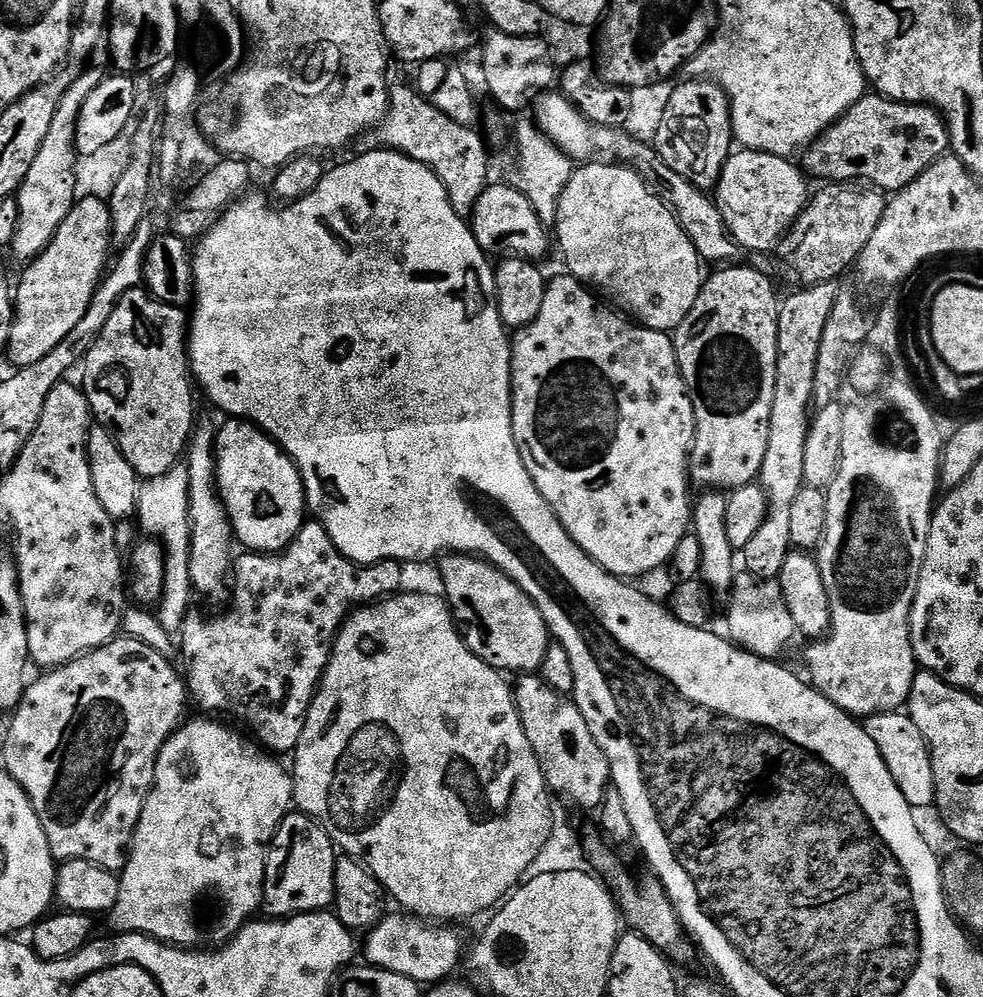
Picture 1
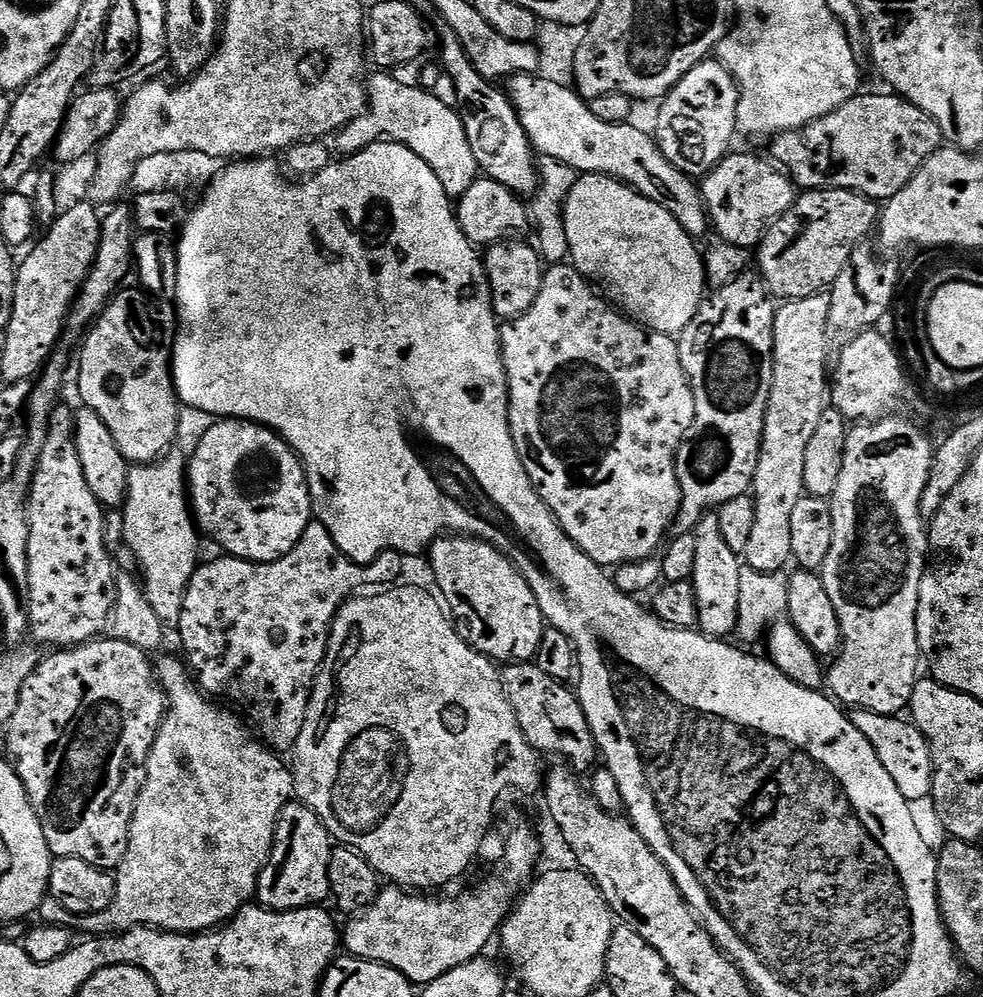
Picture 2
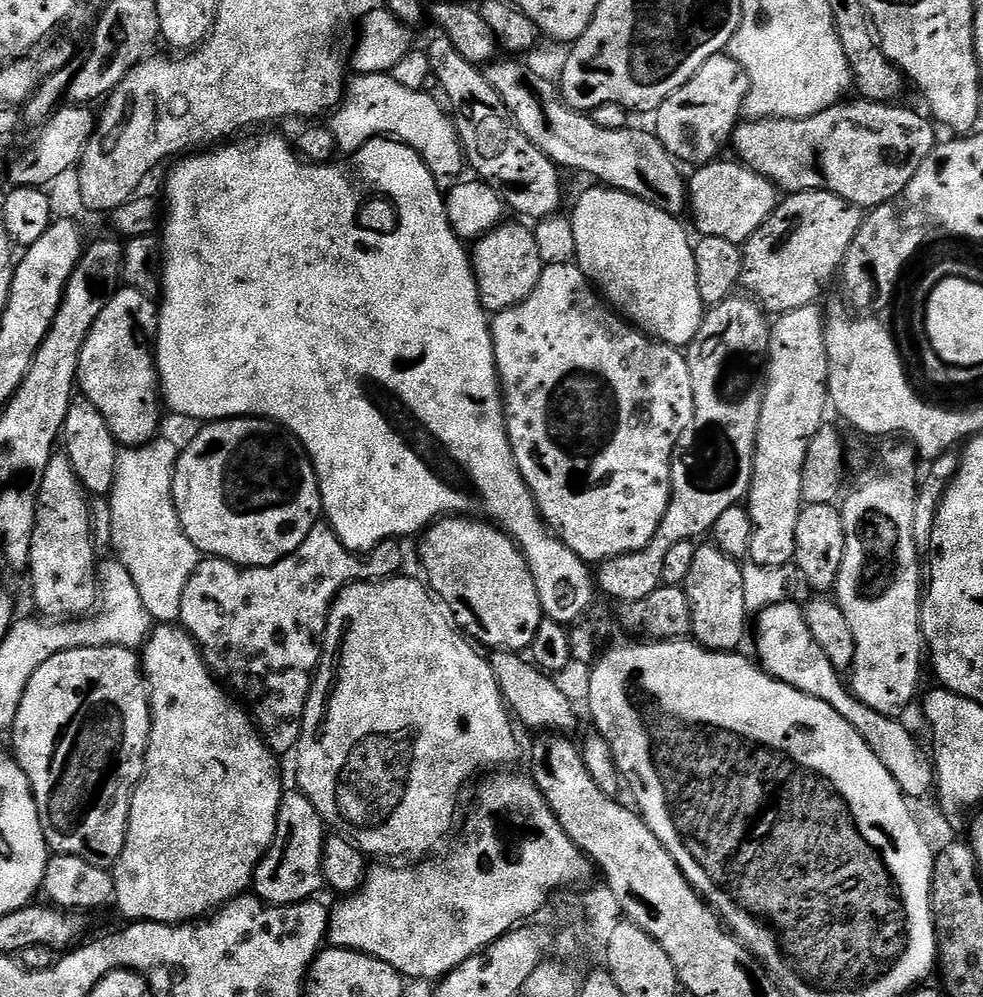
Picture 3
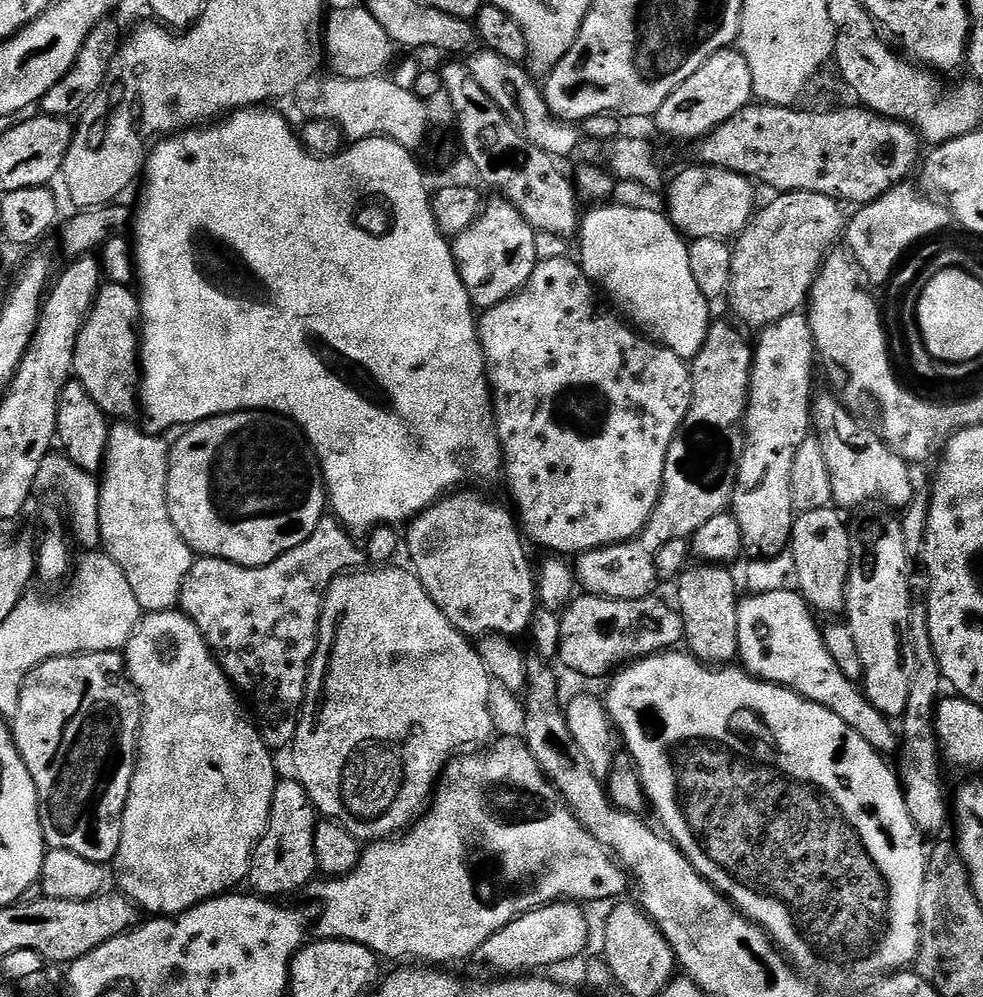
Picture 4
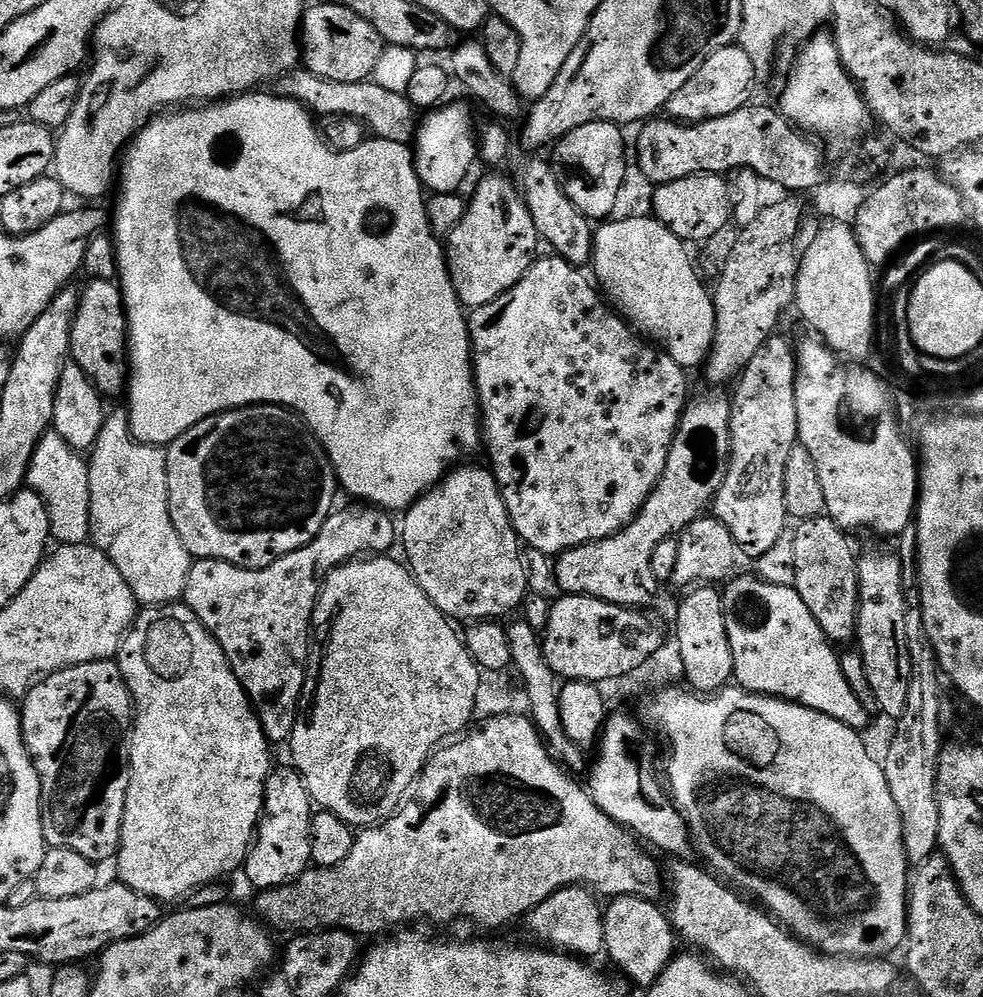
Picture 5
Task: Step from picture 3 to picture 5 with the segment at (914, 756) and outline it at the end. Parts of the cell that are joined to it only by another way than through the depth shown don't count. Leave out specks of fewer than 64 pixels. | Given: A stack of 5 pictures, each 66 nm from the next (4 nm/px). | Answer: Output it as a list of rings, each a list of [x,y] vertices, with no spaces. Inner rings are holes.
[[[743,574],[737,575],[735,578],[727,581],[726,587],[723,589],[722,595],[724,598],[724,612],[728,615],[726,618],[726,626],[728,627],[730,648],[734,650],[735,683],[743,688],[745,692],[757,692],[760,696],[777,696],[779,700],[788,700],[791,704],[801,704],[810,710],[818,710],[822,714],[826,714],[830,718],[834,718],[846,726],[850,726],[857,730],[864,730],[864,727],[866,727],[868,721],[870,721],[870,715],[866,709],[863,708],[862,702],[855,696],[854,691],[851,690],[850,684],[843,674],[842,666],[840,665],[840,656],[833,642],[831,642],[827,634],[823,632],[822,628],[815,620],[814,615],[806,608],[806,603],[802,602],[802,598],[799,597],[795,588],[771,584],[765,580],[761,580],[760,577],[755,574],[749,574],[749,576],[743,576]]]

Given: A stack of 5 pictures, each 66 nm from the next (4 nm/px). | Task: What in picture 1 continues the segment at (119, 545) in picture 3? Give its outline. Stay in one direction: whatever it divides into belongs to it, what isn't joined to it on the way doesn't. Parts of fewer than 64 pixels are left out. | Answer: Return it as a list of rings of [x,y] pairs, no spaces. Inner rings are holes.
[[[176,463],[169,472],[162,474],[153,480],[144,480],[140,485],[138,494],[138,506],[136,507],[135,519],[140,520],[140,528],[145,537],[157,541],[164,549],[164,592],[160,595],[160,602],[155,609],[156,617],[162,622],[162,626],[168,632],[179,634],[182,630],[182,622],[188,611],[194,607],[194,589],[190,578],[190,542],[192,541],[192,523],[188,514],[188,470],[183,463]]]

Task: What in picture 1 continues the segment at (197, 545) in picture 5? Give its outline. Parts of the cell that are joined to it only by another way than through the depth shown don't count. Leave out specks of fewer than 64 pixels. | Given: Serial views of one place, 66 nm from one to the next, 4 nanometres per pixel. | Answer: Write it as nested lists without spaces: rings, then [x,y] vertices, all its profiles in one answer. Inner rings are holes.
[[[239,418],[225,419],[224,425],[219,425],[216,434],[216,487],[220,494],[220,500],[224,503],[224,509],[228,515],[228,521],[232,524],[232,535],[237,545],[245,544],[247,551],[252,554],[279,554],[291,544],[293,538],[300,533],[301,528],[306,523],[306,501],[304,498],[304,483],[300,477],[300,471],[296,463],[288,457],[283,448],[268,435],[263,432],[261,428],[256,427],[255,424],[241,420]]]

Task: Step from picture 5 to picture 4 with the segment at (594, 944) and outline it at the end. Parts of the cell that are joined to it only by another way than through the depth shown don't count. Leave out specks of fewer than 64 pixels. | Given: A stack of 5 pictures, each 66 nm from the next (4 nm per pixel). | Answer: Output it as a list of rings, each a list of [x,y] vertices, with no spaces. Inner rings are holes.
[[[553,902],[543,904],[532,912],[527,912],[510,921],[498,934],[494,934],[476,951],[478,962],[492,978],[516,978],[521,974],[532,974],[535,968],[548,968],[551,964],[564,964],[575,956],[580,956],[588,948],[588,916],[576,902]]]

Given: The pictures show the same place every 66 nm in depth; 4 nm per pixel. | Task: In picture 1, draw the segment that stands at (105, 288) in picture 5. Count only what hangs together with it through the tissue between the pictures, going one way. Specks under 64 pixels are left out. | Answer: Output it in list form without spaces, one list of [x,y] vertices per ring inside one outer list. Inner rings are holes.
[[[139,286],[130,289],[114,306],[114,312],[110,315],[109,321],[106,322],[106,326],[102,327],[101,332],[97,336],[97,340],[94,341],[92,348],[85,354],[82,361],[82,369],[84,368],[82,391],[84,397],[88,400],[88,405],[92,408],[95,423],[114,437],[122,450],[122,454],[126,454],[126,462],[130,462],[130,466],[134,466],[137,476],[144,480],[158,478],[162,474],[169,472],[178,463],[181,457],[185,455],[194,427],[194,419],[192,420],[192,388],[194,392],[194,377],[190,371],[190,361],[188,359],[190,320],[187,315],[185,317],[184,315],[186,315],[185,309],[164,304],[143,287]]]

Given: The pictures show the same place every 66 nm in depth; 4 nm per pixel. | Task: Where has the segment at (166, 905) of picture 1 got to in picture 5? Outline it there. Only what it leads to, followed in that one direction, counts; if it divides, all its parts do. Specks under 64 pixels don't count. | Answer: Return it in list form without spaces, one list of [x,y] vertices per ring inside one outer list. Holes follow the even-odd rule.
[[[183,602],[165,604],[160,607],[148,606],[137,615],[135,624],[124,638],[124,644],[118,653],[118,663],[124,681],[128,683],[128,689],[132,695],[134,705],[134,723],[130,733],[130,751],[128,761],[130,762],[130,786],[126,790],[126,806],[122,818],[122,830],[120,831],[120,860],[119,883],[130,886],[161,902],[167,900],[180,900],[191,897],[202,886],[223,881],[223,876],[231,872],[239,873],[244,867],[244,861],[248,858],[248,850],[256,834],[260,823],[260,817],[264,814],[264,791],[268,782],[268,776],[272,773],[274,761],[268,751],[270,745],[264,736],[260,720],[256,716],[256,709],[252,701],[248,699],[242,682],[234,674],[222,646],[208,633],[206,626],[189,610],[188,605]]]

